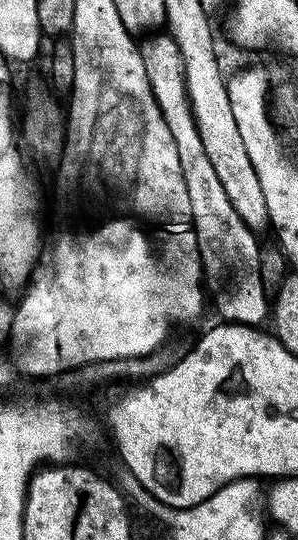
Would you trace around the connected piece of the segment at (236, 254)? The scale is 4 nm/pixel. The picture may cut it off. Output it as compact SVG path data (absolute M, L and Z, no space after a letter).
M168 33L154 34L154 39L141 39L139 50L143 57L143 65L147 69L147 81L153 90L153 96L157 98L159 109L167 121L167 129L171 129L171 137L175 137L175 149L179 149L179 161L183 165L183 177L187 181L187 193L191 197L191 213L193 214L193 228L197 238L197 248L201 254L201 269L208 292L211 294L211 303L217 306L220 318L226 323L242 323L244 327L260 328L261 323L270 318L271 299L265 290L261 274L259 273L259 261L262 248L257 247L258 236L239 217L235 211L235 205L231 205L231 197L227 197L227 189L223 189L223 181L215 173L215 165L211 165L211 157L207 157L207 149L203 147L203 141L199 135L197 122L193 119L193 107L189 104L189 90L185 84L185 62L179 45Z

